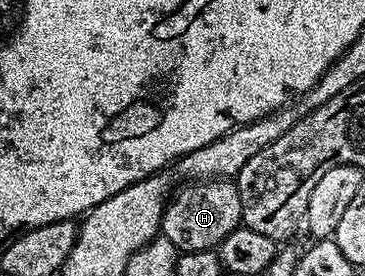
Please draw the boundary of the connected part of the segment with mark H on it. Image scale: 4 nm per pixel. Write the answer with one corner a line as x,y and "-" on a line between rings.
194,180
173,191
162,217
160,234
172,240
179,252
212,250
241,225
240,192
233,181

